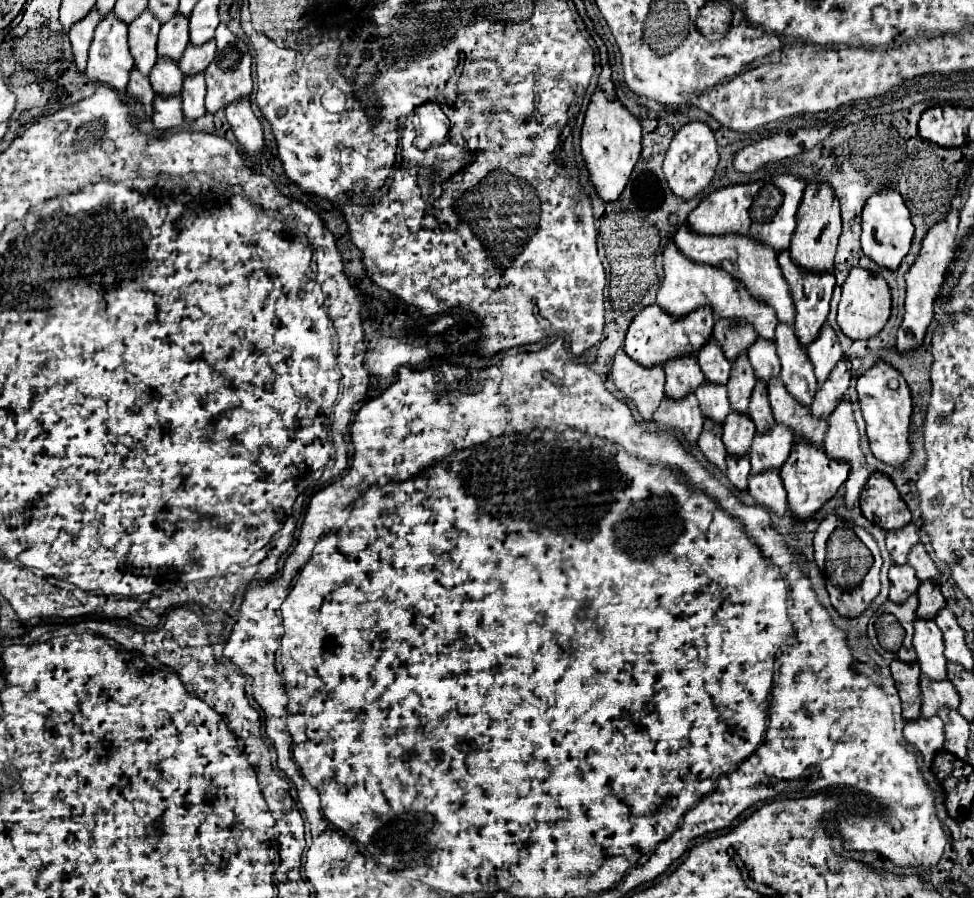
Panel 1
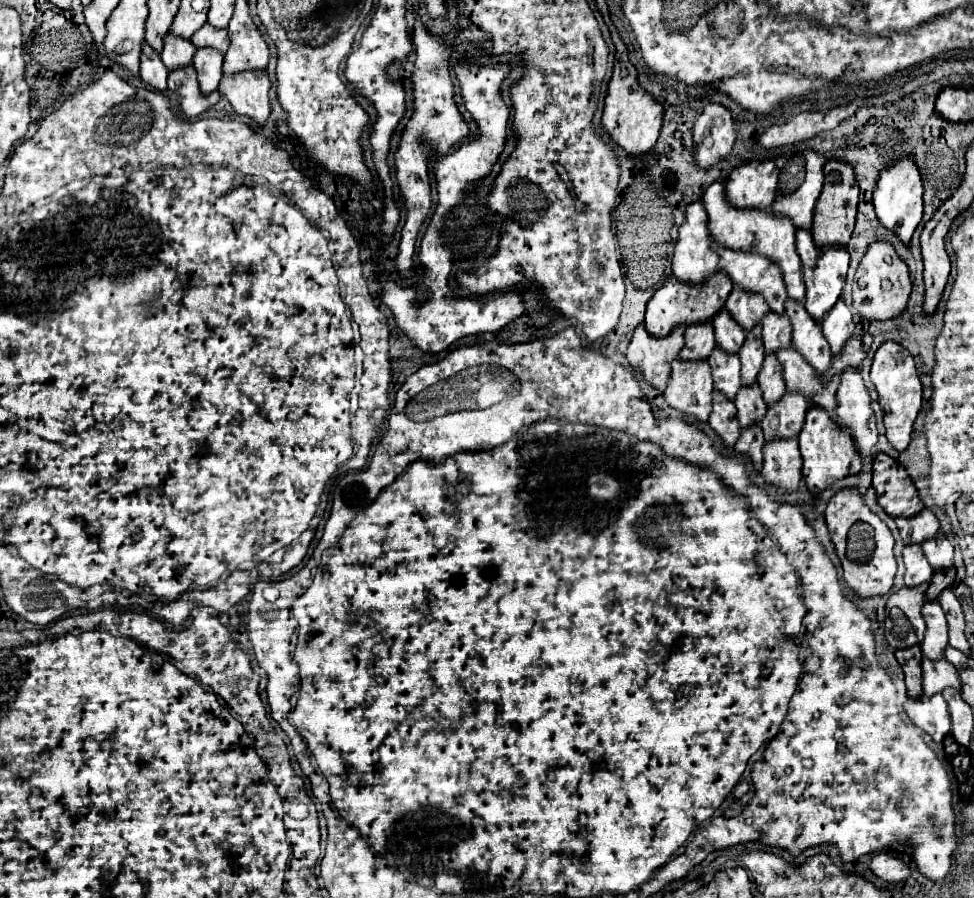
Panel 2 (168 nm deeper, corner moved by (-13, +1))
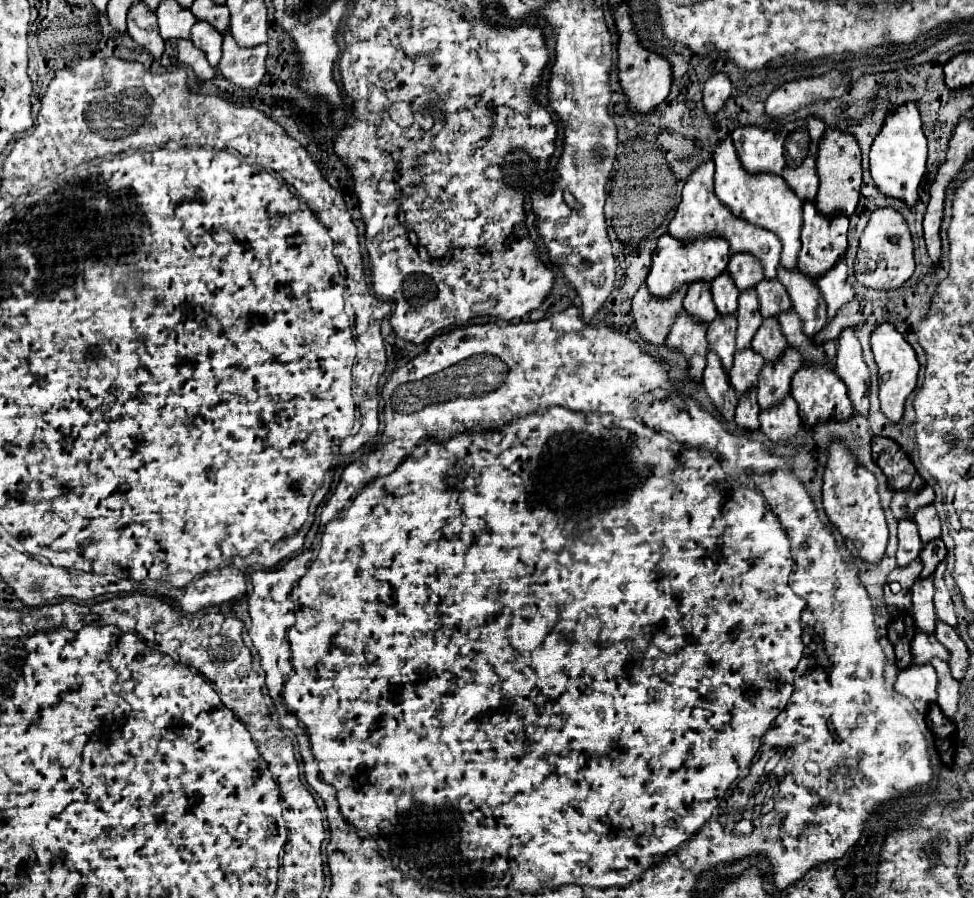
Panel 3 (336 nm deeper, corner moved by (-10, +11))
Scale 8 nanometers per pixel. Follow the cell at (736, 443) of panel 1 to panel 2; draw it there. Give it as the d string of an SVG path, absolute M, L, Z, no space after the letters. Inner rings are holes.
M752 385L752 387L742 387L734 399L734 405L738 409L738 421L742 425L742 429L758 423L760 419L764 419L764 411L768 409L764 399L762 399L762 393L760 393L760 387L758 385Z

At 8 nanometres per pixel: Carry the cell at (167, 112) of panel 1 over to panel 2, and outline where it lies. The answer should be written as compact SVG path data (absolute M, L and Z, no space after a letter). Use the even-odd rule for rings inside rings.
M192 65L182 67L182 69L174 69L168 75L168 89L180 97L180 111L188 119L198 117L200 113L204 113L210 105L218 103L218 99L220 99L218 91L214 91L208 97L204 97L200 93L200 87L196 81L196 71Z

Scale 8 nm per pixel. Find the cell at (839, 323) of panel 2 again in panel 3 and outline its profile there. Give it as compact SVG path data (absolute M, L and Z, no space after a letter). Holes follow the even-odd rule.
M841 259L833 269L829 269L829 273L825 273L825 277L821 277L821 281L815 281L825 297L827 303L827 313L829 319L835 317L835 313L853 299L855 291L853 287L847 283L847 265L845 259Z

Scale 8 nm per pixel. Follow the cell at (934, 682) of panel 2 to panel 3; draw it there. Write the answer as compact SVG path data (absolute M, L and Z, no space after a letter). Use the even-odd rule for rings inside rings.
M917 631L911 641L911 655L917 663L929 663L933 657L949 661L949 651L935 639L935 635L921 631Z

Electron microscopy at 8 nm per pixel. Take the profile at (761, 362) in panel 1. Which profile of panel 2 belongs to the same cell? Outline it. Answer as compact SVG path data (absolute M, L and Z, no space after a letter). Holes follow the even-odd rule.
M768 313L762 319L762 341L766 353L776 353L780 349L792 347L792 325L788 317Z

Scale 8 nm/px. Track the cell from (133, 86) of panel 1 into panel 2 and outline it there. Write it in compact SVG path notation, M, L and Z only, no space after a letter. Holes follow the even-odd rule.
M144 43L142 47L142 59L140 59L140 77L142 77L142 83L152 87L152 89L158 89L158 91L164 91L166 89L166 77L168 77L168 69L164 67L164 63L160 61L160 55L148 47Z

